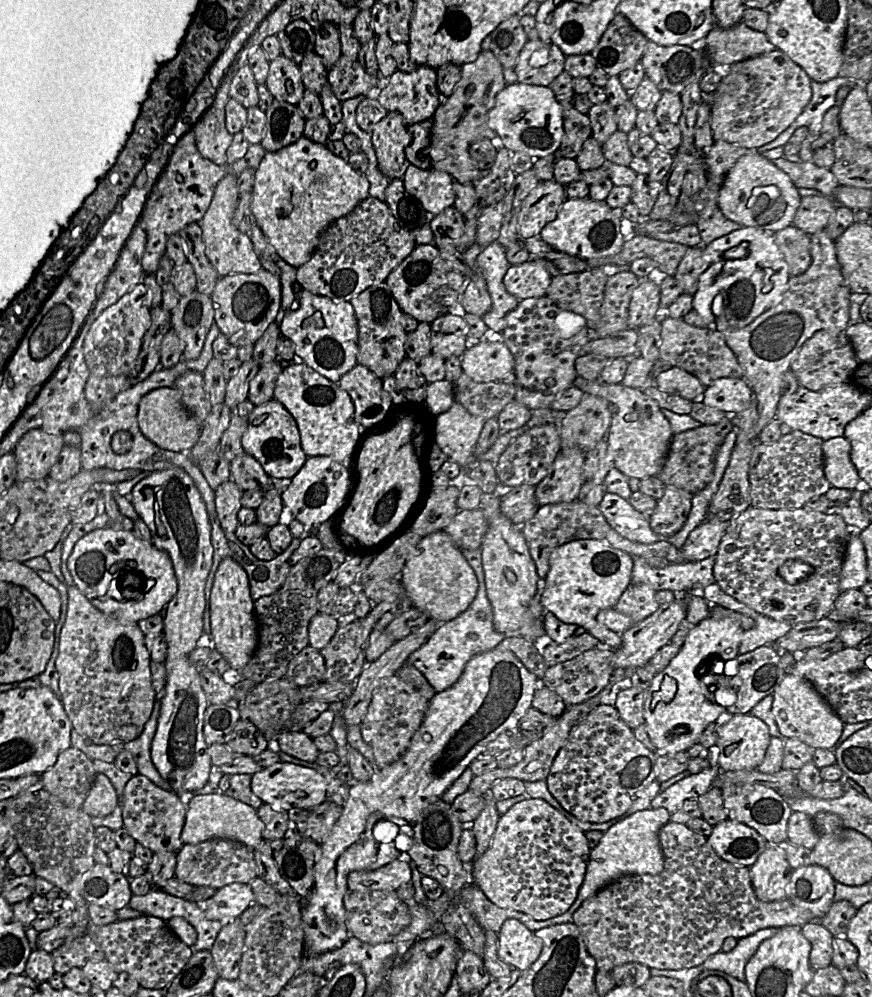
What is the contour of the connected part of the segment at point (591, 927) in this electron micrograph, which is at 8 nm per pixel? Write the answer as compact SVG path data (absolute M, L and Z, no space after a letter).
M666 823L659 832L659 843L664 855L661 873L622 876L583 901L573 915L573 923L578 927L597 970L611 971L629 962L664 970L692 968L721 951L728 937L740 939L764 928L801 927L817 921L811 911L794 905L787 898L771 902L759 900L750 879L750 867L723 860L709 845L707 837L690 830L685 824Z

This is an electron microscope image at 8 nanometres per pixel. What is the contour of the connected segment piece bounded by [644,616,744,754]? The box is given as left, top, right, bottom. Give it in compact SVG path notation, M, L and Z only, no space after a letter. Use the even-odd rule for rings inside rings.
M709 616L692 626L678 654L663 671L655 674L646 691L644 720L656 754L686 752L699 743L705 728L727 711L714 697L714 692L720 687L707 685L701 676L716 671L718 666L724 667L725 661L739 655L738 647L743 633L744 630L732 620Z

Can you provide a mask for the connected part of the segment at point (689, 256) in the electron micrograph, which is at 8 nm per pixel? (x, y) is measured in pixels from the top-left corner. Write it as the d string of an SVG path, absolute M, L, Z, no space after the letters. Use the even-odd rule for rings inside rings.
M703 247L689 248L679 263L674 278L682 289L682 293L694 295L698 289L700 275L705 271L706 263L703 260Z

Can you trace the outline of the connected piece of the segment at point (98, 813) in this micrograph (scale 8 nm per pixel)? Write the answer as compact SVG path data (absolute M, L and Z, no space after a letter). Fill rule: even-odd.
M97 773L82 810L90 817L105 817L111 814L118 803L117 794L109 778Z

